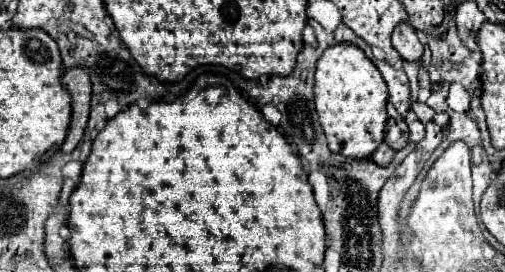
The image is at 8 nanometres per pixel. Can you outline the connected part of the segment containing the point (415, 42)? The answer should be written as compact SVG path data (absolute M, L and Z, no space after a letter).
M399 23L393 31L393 47L405 61L421 61L423 43L417 37L417 31L409 23Z

